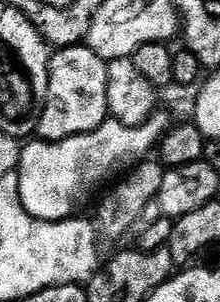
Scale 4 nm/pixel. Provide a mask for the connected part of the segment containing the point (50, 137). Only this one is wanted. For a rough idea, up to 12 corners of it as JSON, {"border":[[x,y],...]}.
{"border":[[86,45],[51,56],[37,132],[56,143],[109,118],[108,60]]}

